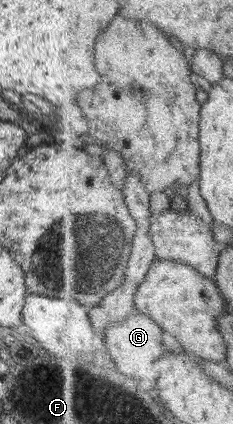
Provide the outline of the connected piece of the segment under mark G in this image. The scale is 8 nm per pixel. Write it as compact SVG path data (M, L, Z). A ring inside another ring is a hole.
M131 312L122 322L115 323L109 329L104 330L104 346L108 350L117 370L121 374L139 382L139 391L152 389L155 385L155 380L159 379L158 372L151 368L152 363L161 355L160 334L163 332L163 329L160 329L157 325L147 315L142 313L134 315Z

